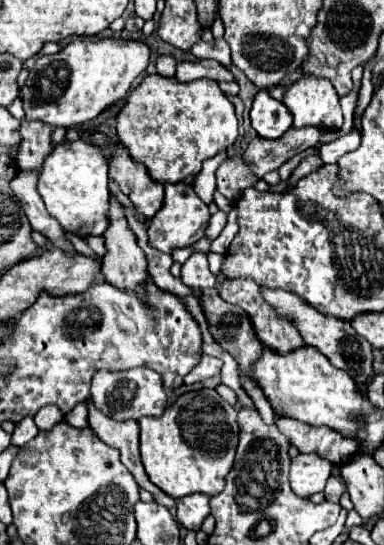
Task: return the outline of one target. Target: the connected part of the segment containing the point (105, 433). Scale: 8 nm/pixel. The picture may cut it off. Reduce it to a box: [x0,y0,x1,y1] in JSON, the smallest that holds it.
[86,402,176,508]

